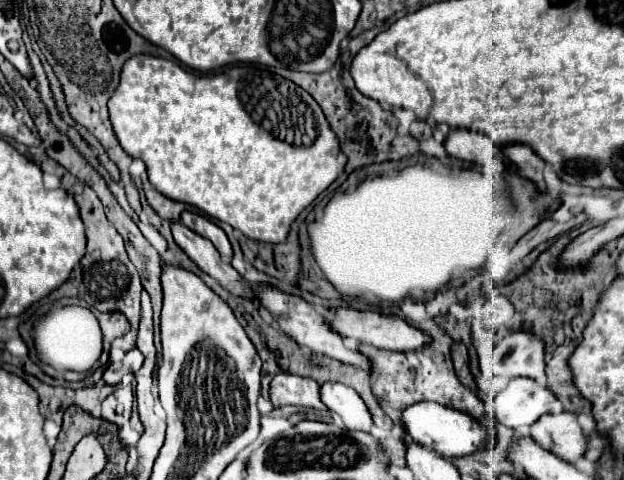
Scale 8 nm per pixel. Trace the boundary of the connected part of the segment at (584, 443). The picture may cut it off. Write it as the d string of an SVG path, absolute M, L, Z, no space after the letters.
M574 412L544 414L532 426L532 438L542 444L542 448L558 454L568 462L576 462L584 456L588 448L588 436L578 424Z

